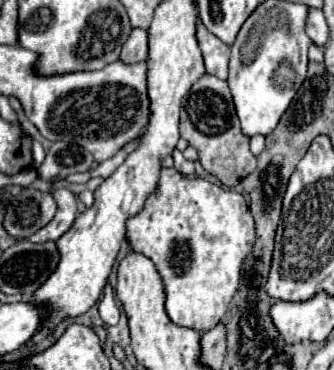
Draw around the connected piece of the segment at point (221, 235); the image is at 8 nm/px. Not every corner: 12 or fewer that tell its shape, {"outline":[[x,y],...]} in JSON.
{"outline":[[163,168],[127,222],[169,318],[207,332],[253,250],[245,198]]}

